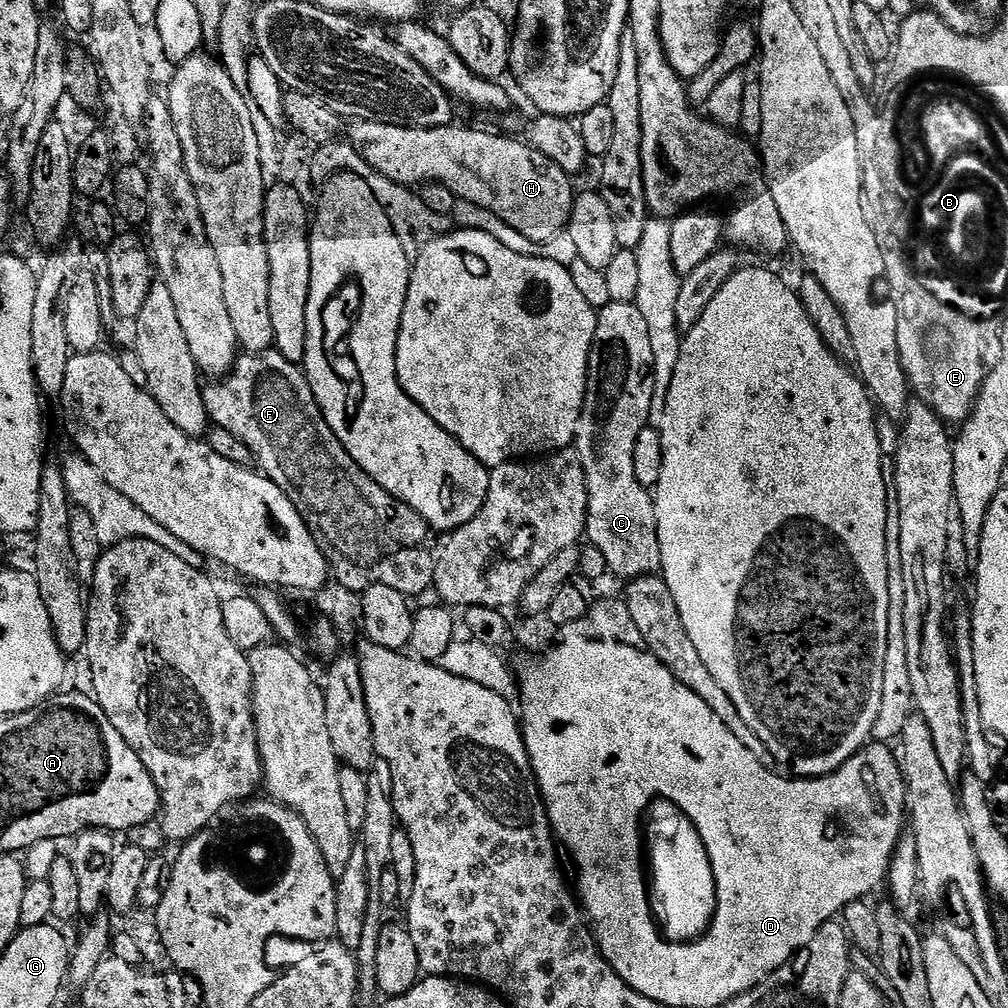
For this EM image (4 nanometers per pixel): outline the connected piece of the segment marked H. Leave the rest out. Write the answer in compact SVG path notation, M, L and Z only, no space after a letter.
M358 120L351 125L347 139L352 148L374 168L394 183L407 186L420 186L425 182L445 184L453 191L457 200L474 202L498 214L502 222L514 226L518 234L526 234L530 242L544 244L553 240L569 227L574 191L573 181L550 158L546 158L523 139L511 140L508 136L495 136L492 132L475 132L472 128L403 128L382 122Z

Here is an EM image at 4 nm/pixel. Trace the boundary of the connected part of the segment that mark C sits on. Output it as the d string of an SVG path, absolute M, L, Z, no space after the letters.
M610 303L598 313L597 332L588 359L588 389L576 427L574 451L582 462L588 487L587 543L602 552L612 576L621 576L624 582L631 582L640 576L660 572L656 502L653 493L649 489L647 492L636 477L636 443L644 428L649 427L650 402L654 398L654 350L650 350L650 330L646 330L646 318L642 318L642 310L638 310L635 303Z

